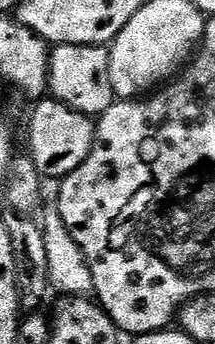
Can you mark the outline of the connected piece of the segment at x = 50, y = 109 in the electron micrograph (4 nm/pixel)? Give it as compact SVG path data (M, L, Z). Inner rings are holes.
M43 98L37 101L33 107L34 113L30 116L30 148L28 148L28 155L32 158L36 170L43 178L50 178L50 176L61 178L72 174L72 170L79 168L84 162L84 158L88 158L88 154L92 150L95 121L82 112L72 110L67 104L62 104L53 98Z

